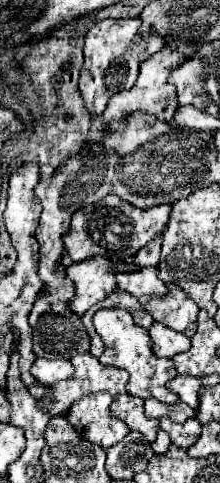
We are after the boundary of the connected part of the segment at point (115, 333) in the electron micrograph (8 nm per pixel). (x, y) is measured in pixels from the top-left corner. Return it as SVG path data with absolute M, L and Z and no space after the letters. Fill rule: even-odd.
M101 309L95 313L93 317L95 329L101 335L101 339L105 341L105 351L99 357L99 361L103 365L115 365L115 367L125 367L129 373L129 383L127 383L127 393L141 397L141 399L157 399L161 403L175 403L179 397L171 391L167 391L167 381L171 381L177 371L173 369L171 359L161 359L153 353L153 345L151 345L151 337L145 329L137 327L129 315L129 311L123 309Z

